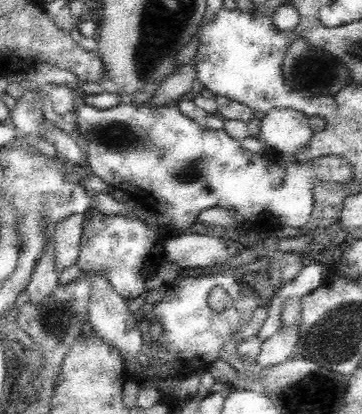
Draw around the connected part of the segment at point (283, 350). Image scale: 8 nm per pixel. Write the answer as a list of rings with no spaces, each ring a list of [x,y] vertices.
[[[282,325],[269,339],[262,341],[261,353],[255,365],[271,367],[295,352],[300,333],[298,325]]]

